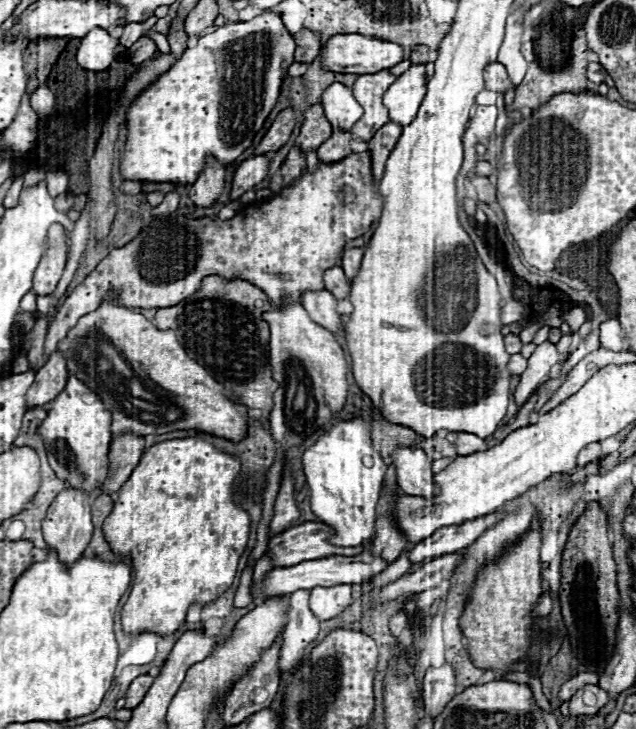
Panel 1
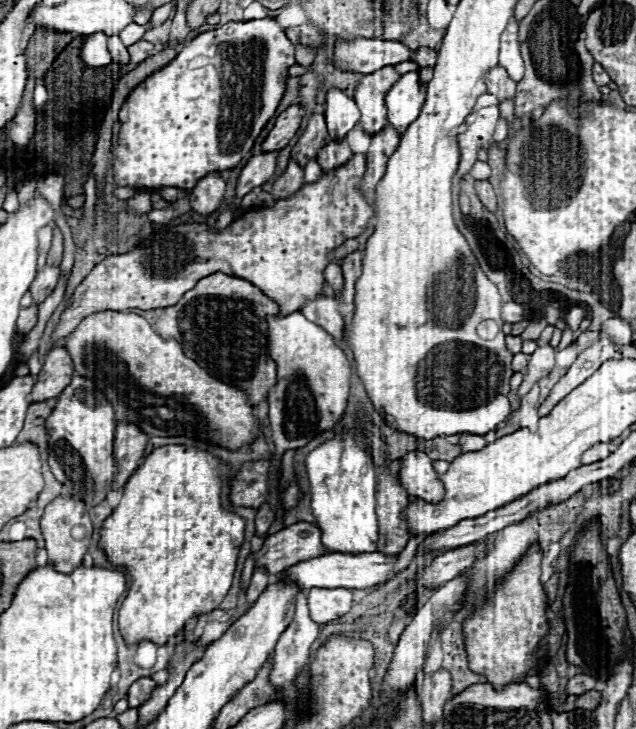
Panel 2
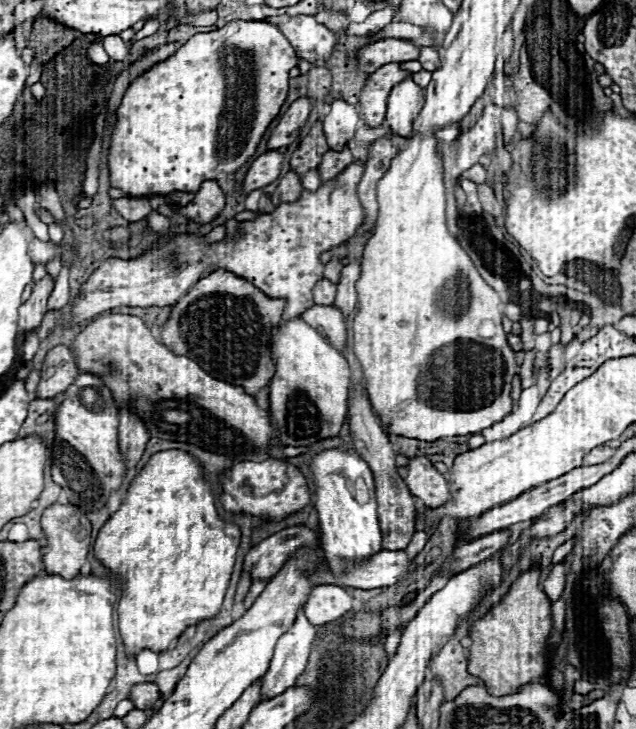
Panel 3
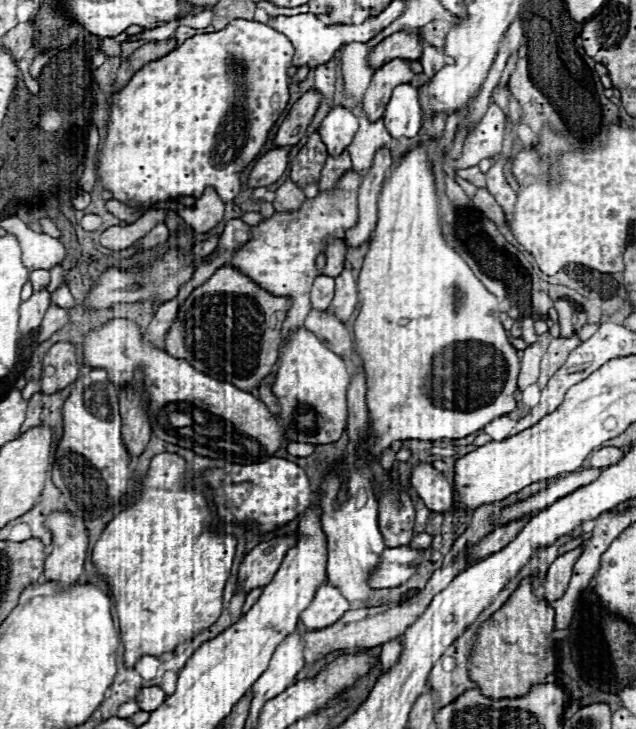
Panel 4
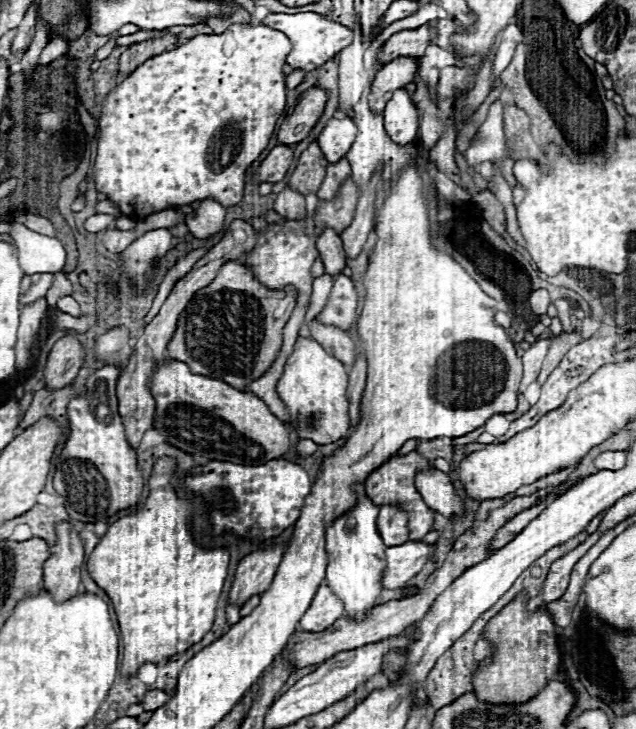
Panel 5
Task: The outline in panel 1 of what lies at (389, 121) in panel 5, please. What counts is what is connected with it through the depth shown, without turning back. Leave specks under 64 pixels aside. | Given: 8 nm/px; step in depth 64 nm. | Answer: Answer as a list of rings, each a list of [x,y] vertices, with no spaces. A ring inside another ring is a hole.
[[[422,64],[412,66],[384,94],[384,106],[390,110],[390,120],[408,126],[424,100],[426,94],[426,72]]]

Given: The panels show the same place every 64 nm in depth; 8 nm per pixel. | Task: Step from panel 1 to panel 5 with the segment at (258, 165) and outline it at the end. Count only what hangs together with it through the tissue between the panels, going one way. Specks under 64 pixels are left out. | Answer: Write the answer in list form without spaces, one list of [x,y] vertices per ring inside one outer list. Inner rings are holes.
[[[286,144],[274,146],[270,150],[270,154],[258,166],[256,180],[258,182],[272,182],[272,184],[280,182],[286,176],[290,164],[292,164],[292,154],[294,154],[294,150],[290,146],[286,146]]]

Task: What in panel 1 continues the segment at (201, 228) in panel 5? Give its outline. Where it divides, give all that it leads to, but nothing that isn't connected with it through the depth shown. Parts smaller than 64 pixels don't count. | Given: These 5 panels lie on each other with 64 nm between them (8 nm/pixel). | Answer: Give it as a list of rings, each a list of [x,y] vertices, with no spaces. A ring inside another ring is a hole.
[[[208,160],[206,168],[190,188],[190,200],[200,208],[210,208],[224,188],[224,166],[216,160]]]

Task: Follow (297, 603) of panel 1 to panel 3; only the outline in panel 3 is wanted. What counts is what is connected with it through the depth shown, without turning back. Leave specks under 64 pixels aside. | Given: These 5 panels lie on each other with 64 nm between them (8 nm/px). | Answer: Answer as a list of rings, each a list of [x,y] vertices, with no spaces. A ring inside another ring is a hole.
[[[300,610],[294,626],[278,640],[270,668],[262,676],[260,702],[282,694],[286,688],[296,684],[296,678],[306,668],[310,646],[312,640],[316,638],[316,632],[318,628],[312,626],[304,616],[304,610]]]

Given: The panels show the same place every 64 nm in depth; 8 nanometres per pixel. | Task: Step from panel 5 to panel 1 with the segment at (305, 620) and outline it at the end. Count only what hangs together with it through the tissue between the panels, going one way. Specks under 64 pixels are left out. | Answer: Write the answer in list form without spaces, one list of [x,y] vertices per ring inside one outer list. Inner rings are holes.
[[[316,586],[310,590],[310,610],[318,620],[330,620],[340,616],[352,604],[350,586]]]

